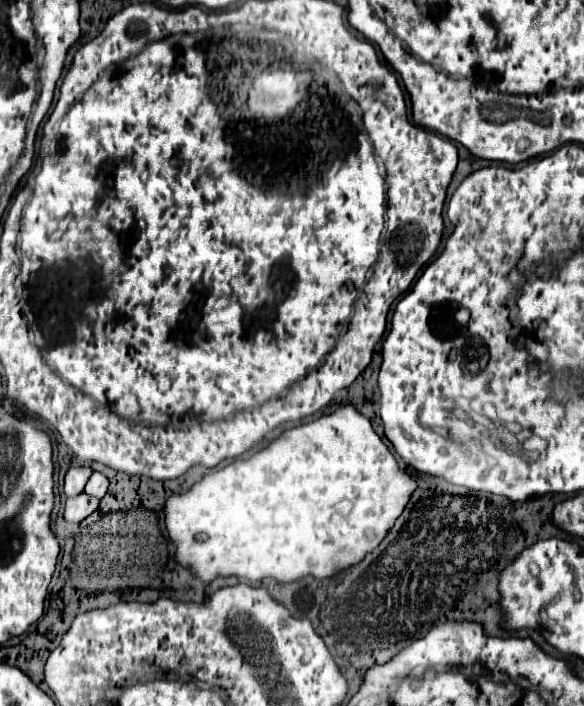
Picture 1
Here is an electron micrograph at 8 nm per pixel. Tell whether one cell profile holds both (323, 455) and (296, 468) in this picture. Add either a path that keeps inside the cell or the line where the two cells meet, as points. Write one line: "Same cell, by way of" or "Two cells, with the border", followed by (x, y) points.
Same cell, by way of (311, 470)

